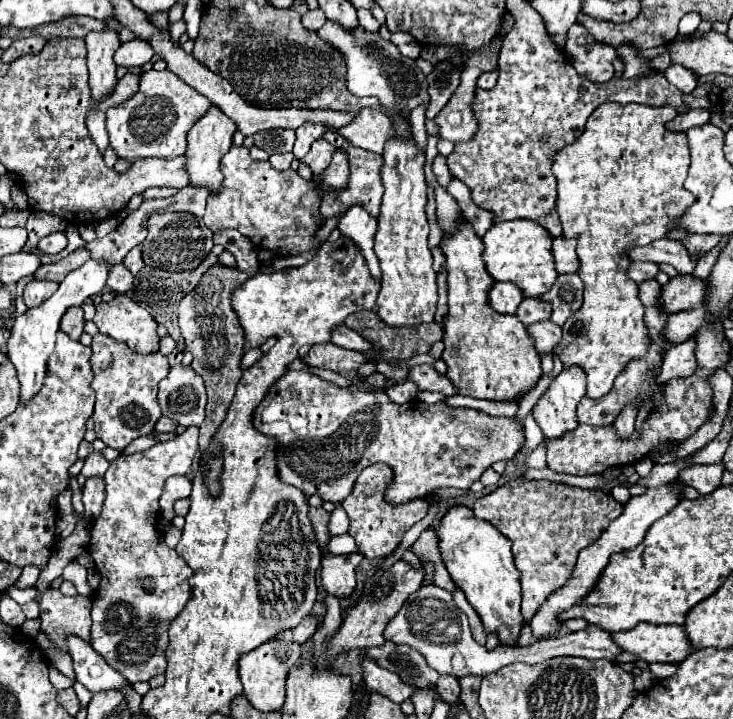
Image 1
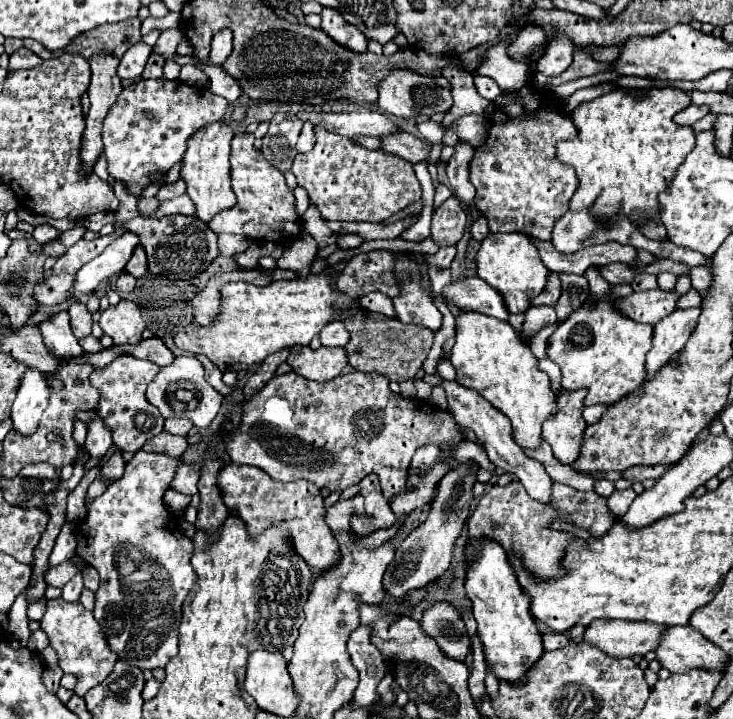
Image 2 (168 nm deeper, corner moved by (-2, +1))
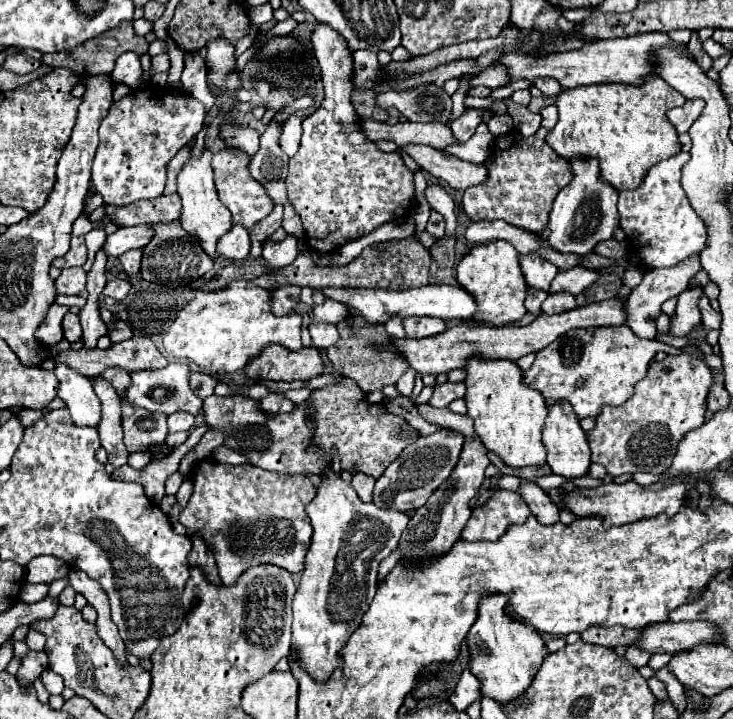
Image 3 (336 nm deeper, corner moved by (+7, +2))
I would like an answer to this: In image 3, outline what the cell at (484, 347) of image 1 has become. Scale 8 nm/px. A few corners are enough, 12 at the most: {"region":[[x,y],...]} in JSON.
{"region":[[472,357],[468,415],[512,467],[542,465],[548,407],[510,359]]}

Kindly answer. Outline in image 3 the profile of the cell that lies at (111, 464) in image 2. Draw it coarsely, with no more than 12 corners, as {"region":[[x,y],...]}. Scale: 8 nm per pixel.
{"region":[[96,379],[102,403],[100,445],[108,463],[120,467],[128,451],[122,443],[120,399],[112,385]]}

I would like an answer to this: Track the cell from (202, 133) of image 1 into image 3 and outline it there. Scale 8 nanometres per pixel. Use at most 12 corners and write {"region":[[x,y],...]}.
{"region":[[210,149],[178,175],[182,227],[216,257],[230,211],[216,195]]}

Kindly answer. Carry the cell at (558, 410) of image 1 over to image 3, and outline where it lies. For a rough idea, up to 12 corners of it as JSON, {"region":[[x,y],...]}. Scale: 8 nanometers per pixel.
{"region":[[572,405],[548,407],[542,443],[556,475],[588,473],[590,447]]}

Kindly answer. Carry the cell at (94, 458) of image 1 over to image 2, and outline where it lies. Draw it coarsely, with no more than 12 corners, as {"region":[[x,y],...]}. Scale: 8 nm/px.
{"region":[[97,414],[87,422],[85,450],[105,456],[113,446],[111,430]]}

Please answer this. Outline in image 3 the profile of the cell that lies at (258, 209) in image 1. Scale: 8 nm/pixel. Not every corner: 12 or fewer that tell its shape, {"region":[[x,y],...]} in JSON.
{"region":[[236,147],[212,159],[220,201],[246,229],[274,209]]}

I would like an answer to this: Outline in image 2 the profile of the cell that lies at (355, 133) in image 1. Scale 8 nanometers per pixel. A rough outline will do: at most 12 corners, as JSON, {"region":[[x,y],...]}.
{"region":[[399,134],[383,138],[381,150],[417,164],[429,162],[431,144]]}

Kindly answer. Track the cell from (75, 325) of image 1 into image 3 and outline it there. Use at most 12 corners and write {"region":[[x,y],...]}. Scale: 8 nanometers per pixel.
{"region":[[64,315],[64,339],[74,343],[82,337],[78,315]]}

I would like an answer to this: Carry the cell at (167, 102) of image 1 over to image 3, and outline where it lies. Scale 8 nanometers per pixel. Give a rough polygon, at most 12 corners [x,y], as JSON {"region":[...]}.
{"region":[[154,85],[100,123],[104,203],[160,197],[206,107]]}

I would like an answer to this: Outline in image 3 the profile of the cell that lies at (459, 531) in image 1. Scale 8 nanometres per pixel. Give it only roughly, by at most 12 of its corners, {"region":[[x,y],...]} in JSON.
{"region":[[510,595],[480,599],[470,671],[498,703],[526,691],[548,655],[512,621]]}

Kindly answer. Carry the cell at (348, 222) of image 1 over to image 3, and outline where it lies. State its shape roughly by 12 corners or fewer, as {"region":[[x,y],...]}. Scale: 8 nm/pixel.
{"region":[[400,317],[388,319],[384,327],[394,337],[406,337]]}

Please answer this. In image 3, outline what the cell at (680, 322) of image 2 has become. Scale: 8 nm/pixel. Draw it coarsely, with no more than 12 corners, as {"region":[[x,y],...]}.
{"region":[[688,287],[678,297],[668,333],[686,337],[700,323],[698,299],[702,287]]}

